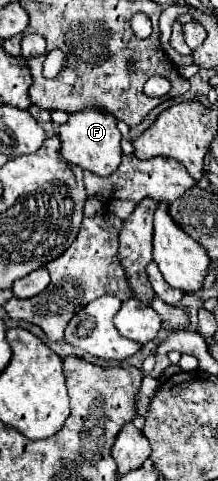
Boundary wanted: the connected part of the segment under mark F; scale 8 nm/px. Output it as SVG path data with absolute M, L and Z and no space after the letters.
M85 108L69 114L69 120L59 128L59 138L65 160L83 170L91 170L97 176L109 176L121 164L121 132L117 128L117 118L101 108Z

